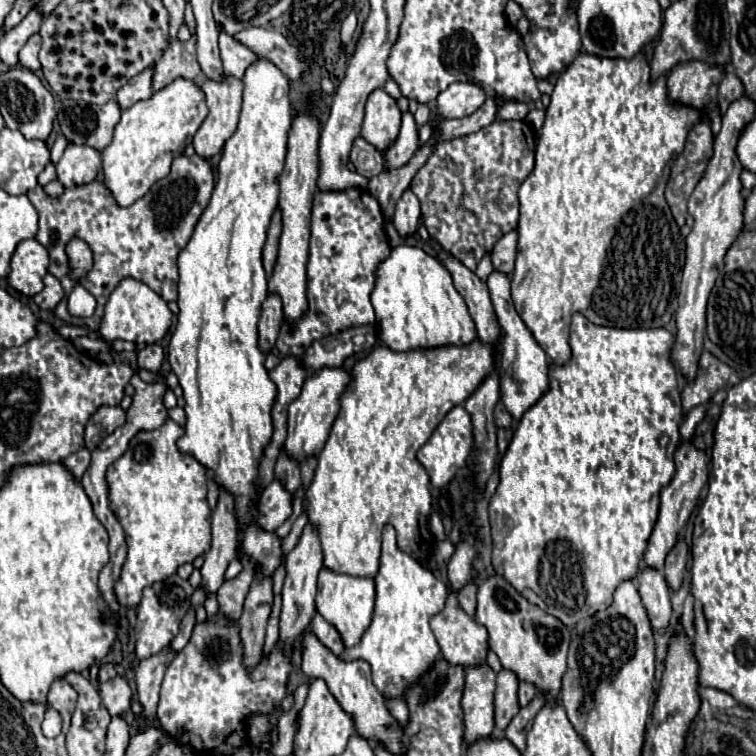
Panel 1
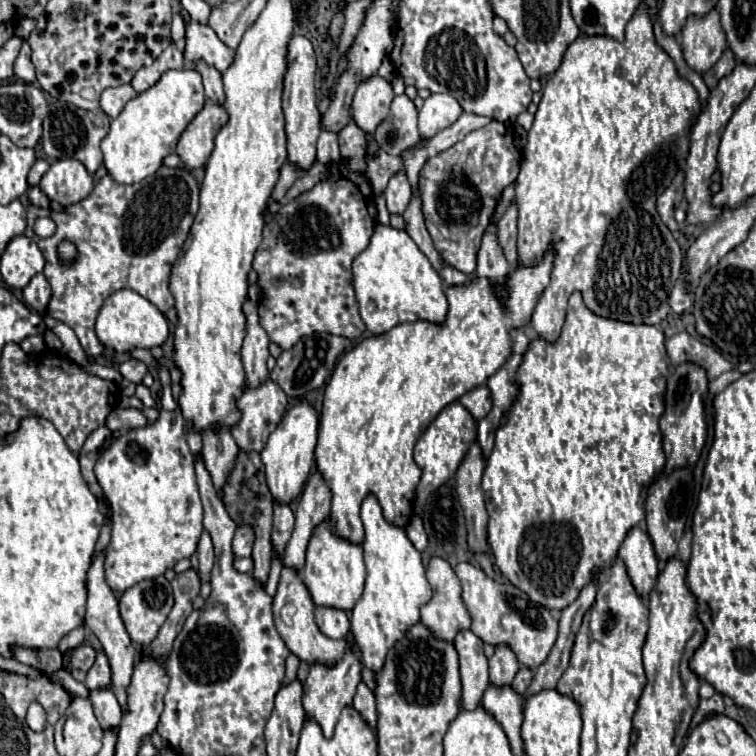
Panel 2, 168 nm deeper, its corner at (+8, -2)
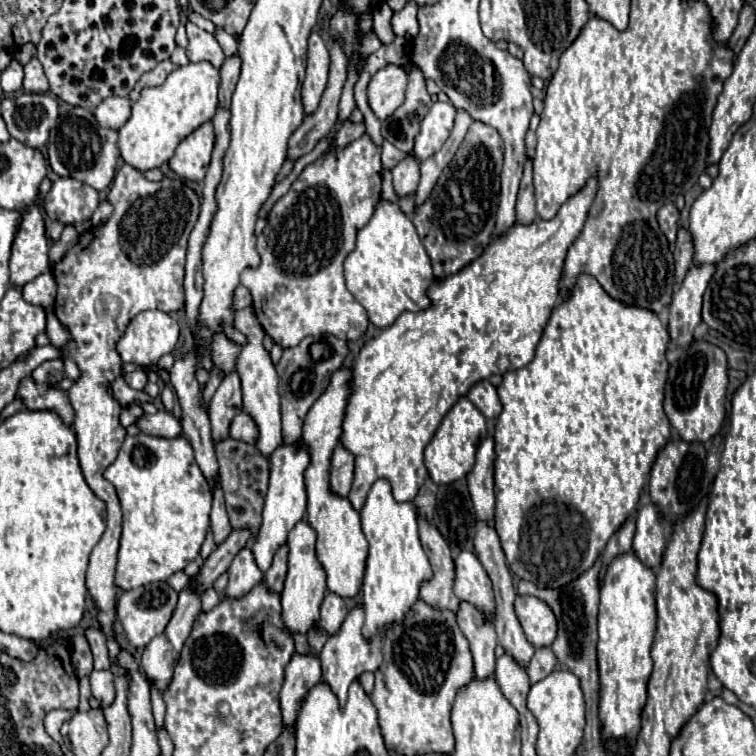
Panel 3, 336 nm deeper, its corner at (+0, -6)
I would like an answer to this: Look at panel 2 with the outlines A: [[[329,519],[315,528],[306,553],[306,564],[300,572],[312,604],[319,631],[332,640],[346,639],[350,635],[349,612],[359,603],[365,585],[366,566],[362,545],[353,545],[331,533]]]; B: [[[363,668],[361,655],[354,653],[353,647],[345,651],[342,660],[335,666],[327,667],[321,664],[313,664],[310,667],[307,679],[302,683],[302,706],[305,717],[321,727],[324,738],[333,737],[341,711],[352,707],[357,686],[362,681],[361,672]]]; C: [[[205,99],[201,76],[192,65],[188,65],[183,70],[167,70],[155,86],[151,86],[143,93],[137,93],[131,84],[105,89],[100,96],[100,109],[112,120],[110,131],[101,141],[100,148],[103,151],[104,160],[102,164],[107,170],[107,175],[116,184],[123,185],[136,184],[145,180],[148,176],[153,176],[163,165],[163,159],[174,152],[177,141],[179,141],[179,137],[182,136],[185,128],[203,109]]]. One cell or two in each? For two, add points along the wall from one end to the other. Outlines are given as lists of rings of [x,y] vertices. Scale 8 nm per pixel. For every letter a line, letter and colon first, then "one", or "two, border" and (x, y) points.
A: two, border (315, 607), (334, 607), (348, 613)
B: one
C: two, border (138, 95), (133, 97), (111, 118)

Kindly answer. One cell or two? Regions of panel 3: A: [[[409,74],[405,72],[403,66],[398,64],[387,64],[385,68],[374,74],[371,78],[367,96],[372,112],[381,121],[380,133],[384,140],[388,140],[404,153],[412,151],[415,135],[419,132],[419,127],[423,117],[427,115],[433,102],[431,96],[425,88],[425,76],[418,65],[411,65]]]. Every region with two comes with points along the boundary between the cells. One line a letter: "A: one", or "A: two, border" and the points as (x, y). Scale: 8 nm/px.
A: two, border (408, 74), (404, 99), (381, 121)

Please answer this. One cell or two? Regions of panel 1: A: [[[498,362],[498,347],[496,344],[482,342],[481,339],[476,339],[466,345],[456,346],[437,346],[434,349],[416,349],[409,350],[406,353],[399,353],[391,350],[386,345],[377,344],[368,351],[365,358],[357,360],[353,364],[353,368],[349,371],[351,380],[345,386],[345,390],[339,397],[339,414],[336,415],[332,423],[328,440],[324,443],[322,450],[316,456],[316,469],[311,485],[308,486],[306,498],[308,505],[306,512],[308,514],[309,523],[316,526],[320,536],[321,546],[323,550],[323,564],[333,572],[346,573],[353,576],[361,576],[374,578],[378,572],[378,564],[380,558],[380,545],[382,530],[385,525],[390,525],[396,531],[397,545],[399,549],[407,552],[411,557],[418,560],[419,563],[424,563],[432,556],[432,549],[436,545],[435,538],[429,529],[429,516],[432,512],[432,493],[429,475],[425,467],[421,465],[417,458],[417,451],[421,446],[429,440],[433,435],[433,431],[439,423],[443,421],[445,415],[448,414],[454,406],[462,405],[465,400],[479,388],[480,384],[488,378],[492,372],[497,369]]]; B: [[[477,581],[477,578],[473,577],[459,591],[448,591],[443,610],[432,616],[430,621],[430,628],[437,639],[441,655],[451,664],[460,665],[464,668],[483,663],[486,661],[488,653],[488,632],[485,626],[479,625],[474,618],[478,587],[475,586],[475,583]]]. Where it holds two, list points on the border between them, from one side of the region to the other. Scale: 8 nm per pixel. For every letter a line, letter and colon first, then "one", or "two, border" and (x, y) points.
A: one
B: two, border (456, 591), (458, 603), (473, 616)

